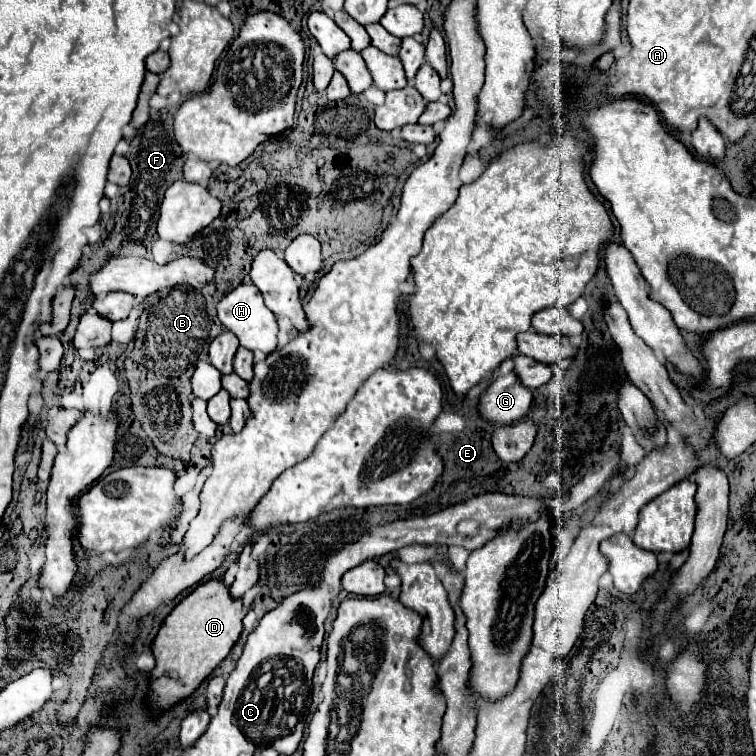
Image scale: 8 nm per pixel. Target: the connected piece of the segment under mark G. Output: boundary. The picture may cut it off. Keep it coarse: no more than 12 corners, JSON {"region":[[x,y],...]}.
{"region":[[515,374],[479,398],[487,422],[509,426],[529,414],[531,392]]}

